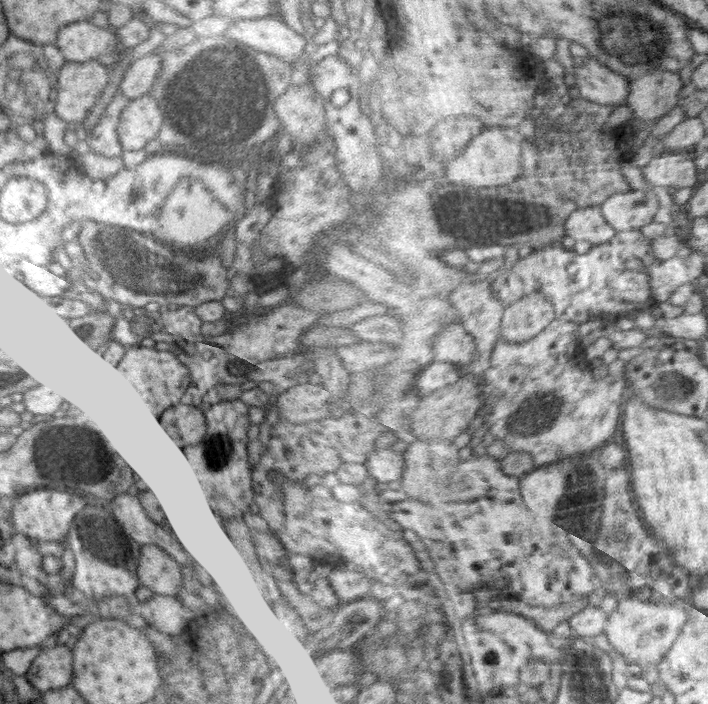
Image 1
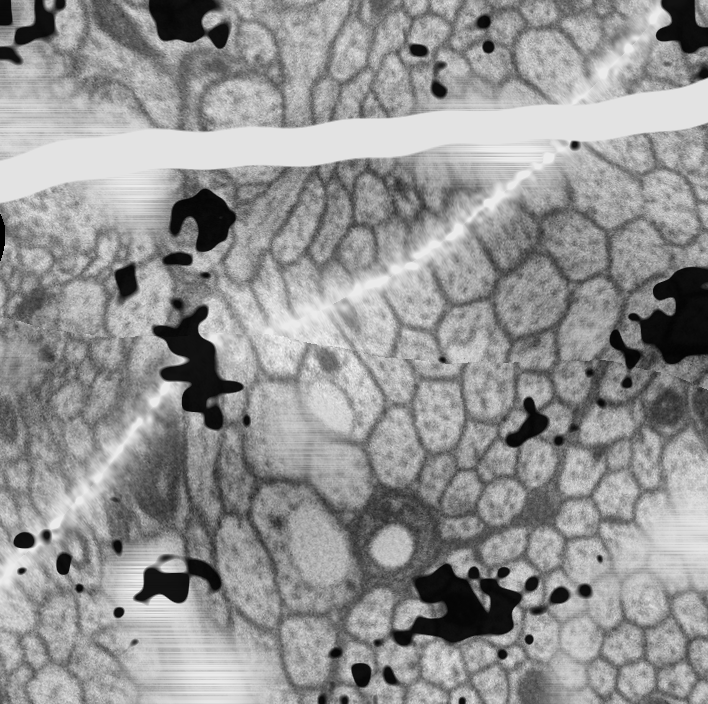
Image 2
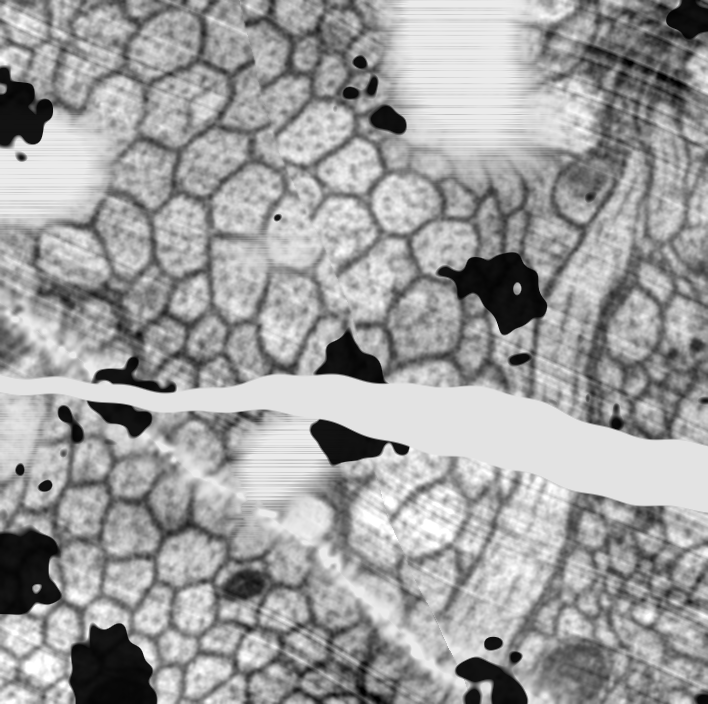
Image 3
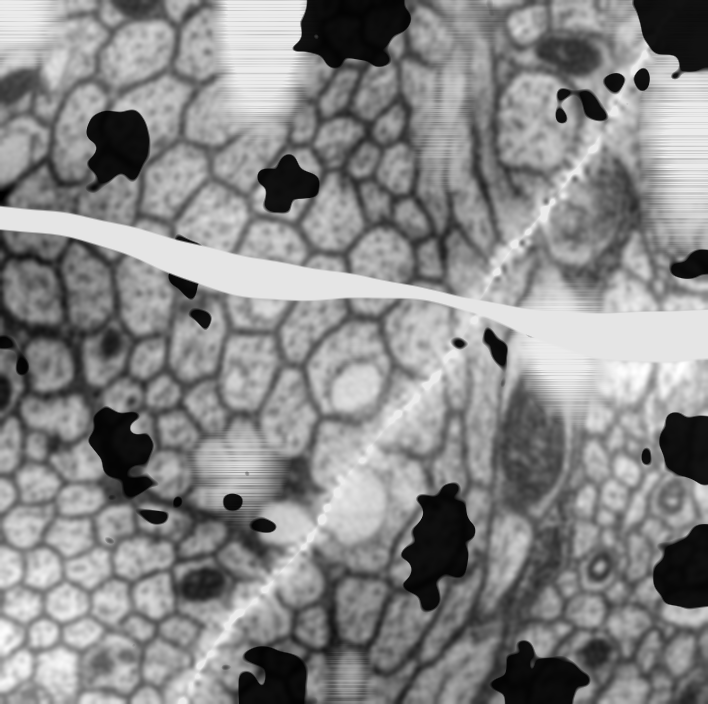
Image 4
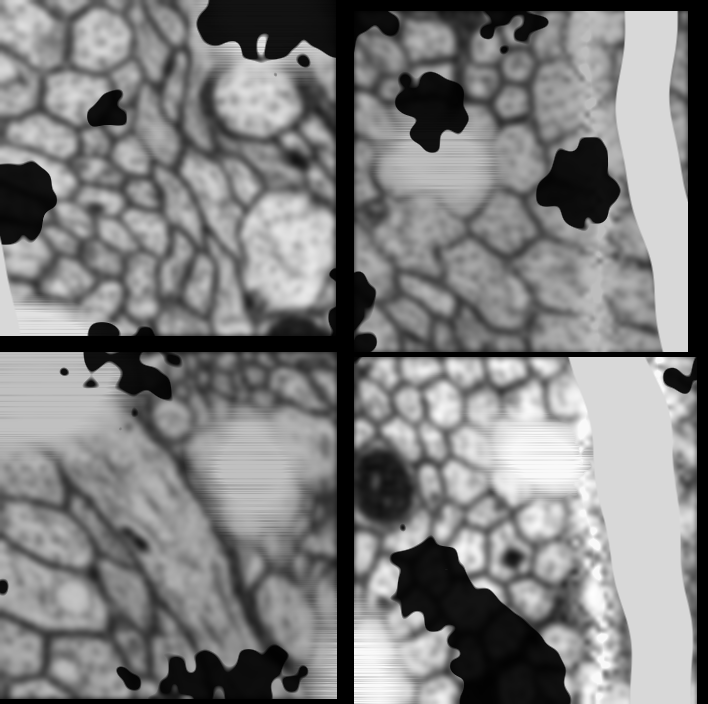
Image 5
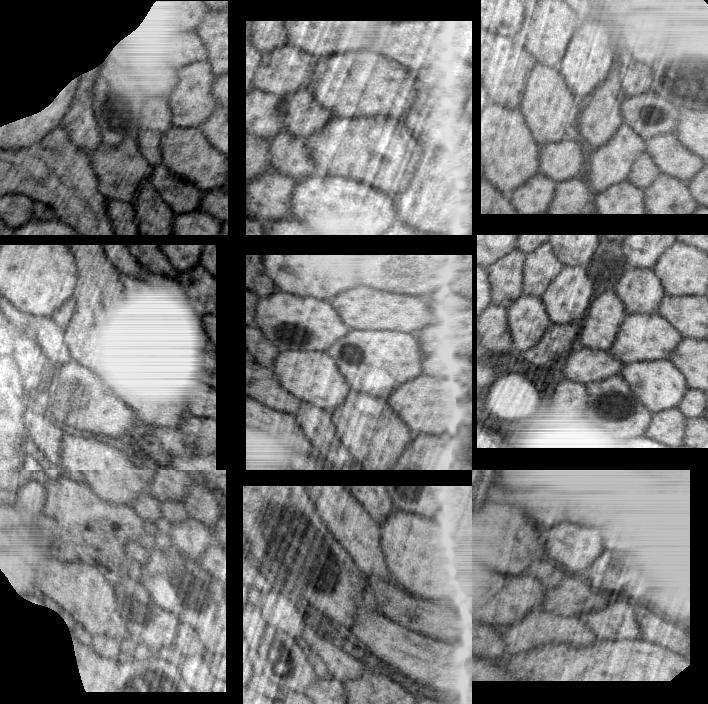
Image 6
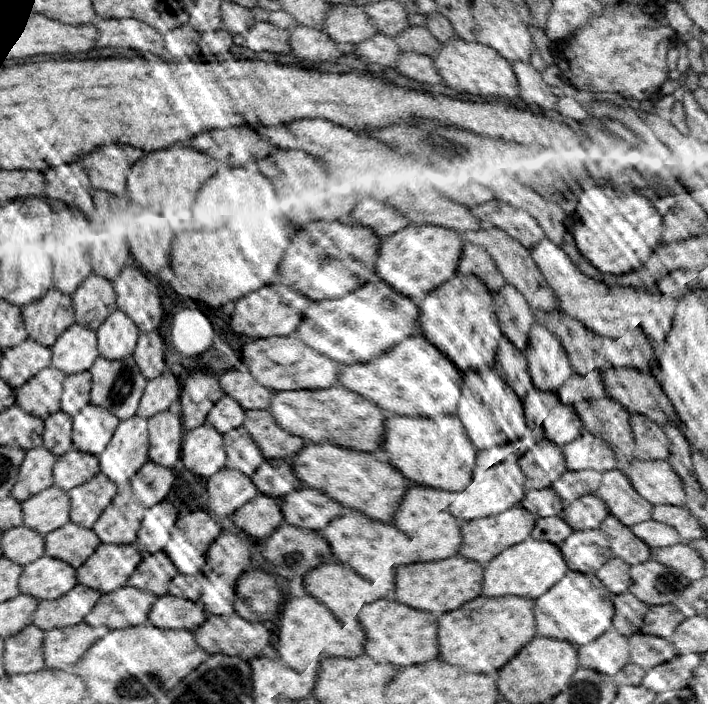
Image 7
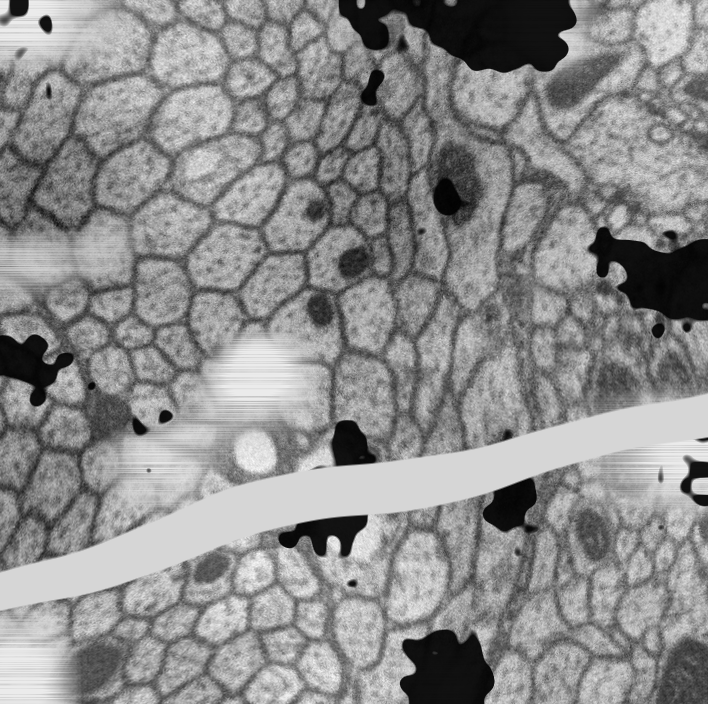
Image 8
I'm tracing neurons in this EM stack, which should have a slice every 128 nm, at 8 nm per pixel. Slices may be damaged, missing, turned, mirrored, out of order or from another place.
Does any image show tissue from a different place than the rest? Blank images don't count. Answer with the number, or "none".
1

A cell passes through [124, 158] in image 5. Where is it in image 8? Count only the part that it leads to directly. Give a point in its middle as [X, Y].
[362, 170]

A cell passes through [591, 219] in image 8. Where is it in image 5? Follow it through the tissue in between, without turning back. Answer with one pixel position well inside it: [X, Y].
[289, 616]

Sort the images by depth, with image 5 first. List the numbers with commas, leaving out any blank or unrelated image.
5, 3, 7, 4, 2, 6, 8

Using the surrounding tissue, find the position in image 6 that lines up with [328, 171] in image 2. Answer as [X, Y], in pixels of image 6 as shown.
[114, 254]

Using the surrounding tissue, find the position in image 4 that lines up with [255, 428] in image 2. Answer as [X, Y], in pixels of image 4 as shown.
[423, 418]

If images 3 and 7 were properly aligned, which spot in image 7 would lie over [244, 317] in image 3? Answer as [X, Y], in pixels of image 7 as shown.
[313, 445]

